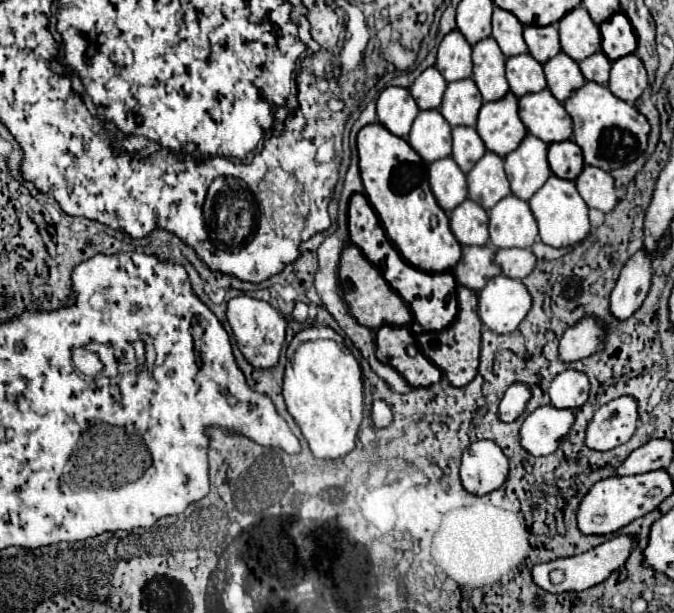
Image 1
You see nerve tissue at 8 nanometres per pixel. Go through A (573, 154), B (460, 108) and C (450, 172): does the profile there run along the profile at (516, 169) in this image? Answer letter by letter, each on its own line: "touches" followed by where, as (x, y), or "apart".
A: touches (548, 161)
B: apart
C: apart

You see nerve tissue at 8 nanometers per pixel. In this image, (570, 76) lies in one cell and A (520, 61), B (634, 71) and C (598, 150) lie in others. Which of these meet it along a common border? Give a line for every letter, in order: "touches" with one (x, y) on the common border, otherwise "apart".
A: touches (544, 75)
B: apart
C: touches (574, 92)

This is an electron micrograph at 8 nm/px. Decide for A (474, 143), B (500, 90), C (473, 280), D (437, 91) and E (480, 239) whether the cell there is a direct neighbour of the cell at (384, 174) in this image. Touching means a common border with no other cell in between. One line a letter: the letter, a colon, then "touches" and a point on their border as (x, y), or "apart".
A: apart
B: apart
C: touches (458, 261)
D: apart
E: touches (452, 232)

